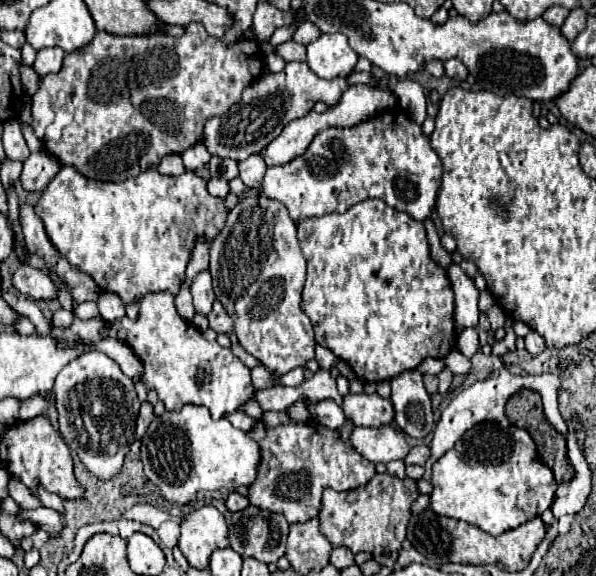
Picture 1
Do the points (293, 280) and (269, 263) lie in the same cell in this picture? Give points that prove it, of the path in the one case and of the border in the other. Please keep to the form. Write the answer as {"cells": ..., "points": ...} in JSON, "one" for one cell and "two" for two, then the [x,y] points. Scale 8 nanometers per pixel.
{"cells":"one","points":[[297,277]]}

